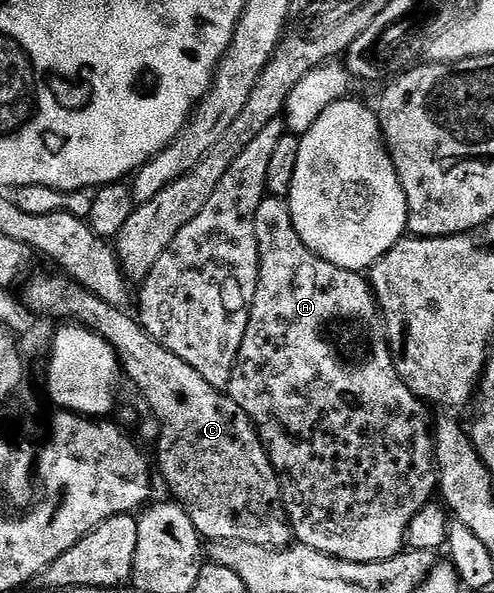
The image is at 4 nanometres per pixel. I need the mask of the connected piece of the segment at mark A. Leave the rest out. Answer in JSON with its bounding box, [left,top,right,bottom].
[226,196,438,560]

